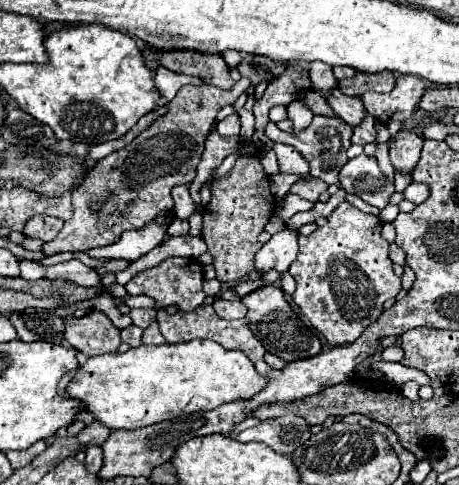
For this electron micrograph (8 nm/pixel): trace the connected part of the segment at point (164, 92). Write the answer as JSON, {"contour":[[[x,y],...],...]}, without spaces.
{"contour":[[[160,66],[154,72],[154,84],[156,84],[160,96],[170,102],[184,84],[198,84],[200,86],[200,84],[204,84],[204,80],[194,78],[194,76],[186,76],[186,74],[176,74],[176,72],[170,72],[170,70]]]}

